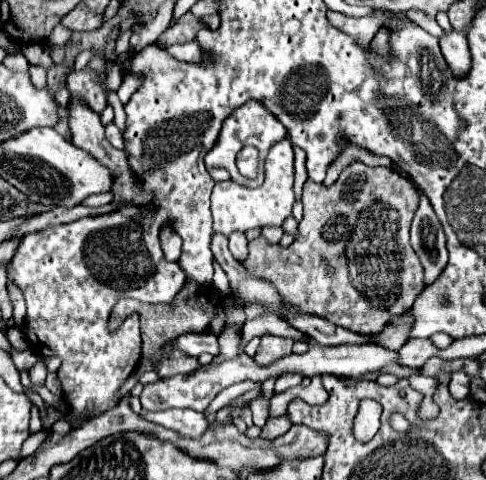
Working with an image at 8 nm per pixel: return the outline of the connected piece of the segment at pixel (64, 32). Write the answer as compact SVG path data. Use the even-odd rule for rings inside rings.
M58 25L53 29L50 36L45 41L47 46L58 46L62 47L66 41L68 41L68 37L70 37L70 29L66 29L66 27L62 27L62 25Z

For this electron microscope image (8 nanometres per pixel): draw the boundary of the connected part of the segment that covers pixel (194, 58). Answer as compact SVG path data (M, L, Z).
M192 39L188 43L182 43L182 45L166 47L166 51L172 57L176 57L178 61L186 61L186 63L200 63L202 57L204 57L204 53L202 53L202 49L200 49L200 45L198 45L196 39Z

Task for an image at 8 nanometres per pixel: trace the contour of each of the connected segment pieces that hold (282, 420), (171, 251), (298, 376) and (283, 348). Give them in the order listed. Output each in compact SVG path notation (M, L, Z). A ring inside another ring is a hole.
M286 415L278 417L278 419L268 419L268 423L262 427L260 437L272 441L272 439L282 437L286 433L286 429L290 429L290 421L286 421Z
M164 225L160 229L160 243L162 243L162 251L166 255L168 261L178 261L180 257L180 247L182 247L182 241L178 237L178 233L170 227L170 225Z
M286 373L280 377L280 387L276 387L276 393L282 393L284 389L288 387L294 387L294 385L300 385L304 379L302 373Z
M264 335L262 341L260 341L260 347L258 347L258 353L256 353L254 361L256 361L260 367L266 367L266 365L278 361L278 359L284 357L284 355L290 355L290 353L292 353L292 345L294 345L292 339L282 339L282 337L274 337L274 335Z

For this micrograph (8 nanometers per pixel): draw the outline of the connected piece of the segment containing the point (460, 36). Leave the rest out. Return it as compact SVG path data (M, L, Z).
M456 29L446 31L440 39L440 49L454 77L464 77L470 69L470 51L466 41L466 31L456 31Z

